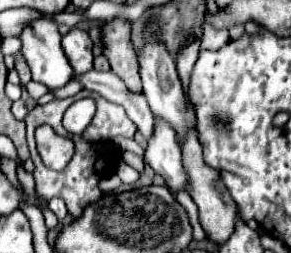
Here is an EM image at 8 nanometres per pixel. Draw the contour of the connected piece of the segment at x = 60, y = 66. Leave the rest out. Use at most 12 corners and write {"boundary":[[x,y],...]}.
{"boundary":[[51,18],[23,28],[17,38],[33,80],[49,90],[71,80]]}

